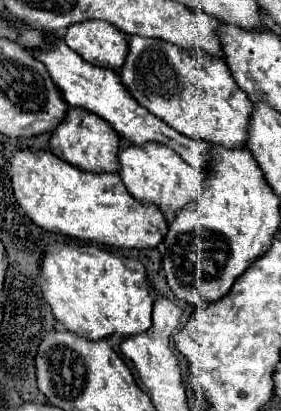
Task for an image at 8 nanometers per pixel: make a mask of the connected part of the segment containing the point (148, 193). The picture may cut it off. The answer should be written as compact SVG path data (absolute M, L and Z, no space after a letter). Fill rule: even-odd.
M144 144L142 148L128 146L120 150L120 178L132 196L138 196L142 204L156 204L168 222L202 192L202 176L198 176L198 172L194 172L176 152L170 152L160 144Z

